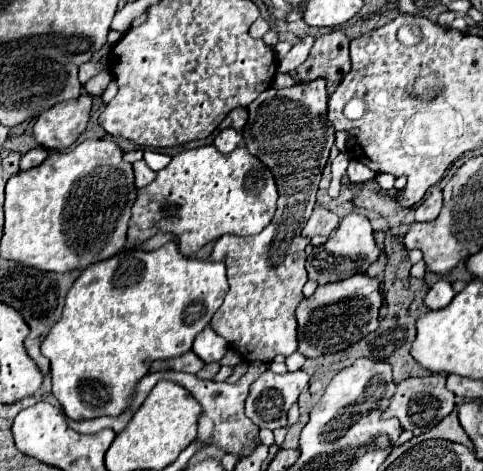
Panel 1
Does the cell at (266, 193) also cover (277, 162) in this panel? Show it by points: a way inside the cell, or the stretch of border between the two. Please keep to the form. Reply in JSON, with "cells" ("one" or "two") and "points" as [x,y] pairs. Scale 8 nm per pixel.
{"cells":"two","points":[[216,241],[224,234],[237,234],[240,236],[259,234],[270,224],[277,210],[278,189],[274,175],[260,160],[252,156],[243,145]]}

